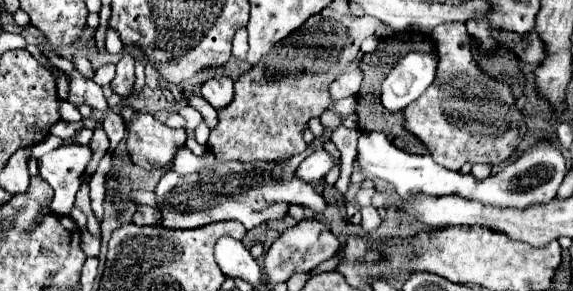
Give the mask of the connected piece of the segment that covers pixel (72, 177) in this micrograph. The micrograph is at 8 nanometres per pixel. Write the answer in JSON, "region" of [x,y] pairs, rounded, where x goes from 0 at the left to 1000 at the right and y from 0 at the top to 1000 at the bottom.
{"region":[[[122,495],[98,509],[70,543],[70,605],[91,639],[94,680],[89,718],[94,735],[119,742],[129,708],[129,653],[140,646],[140,598],[161,550],[157,502]]]}

